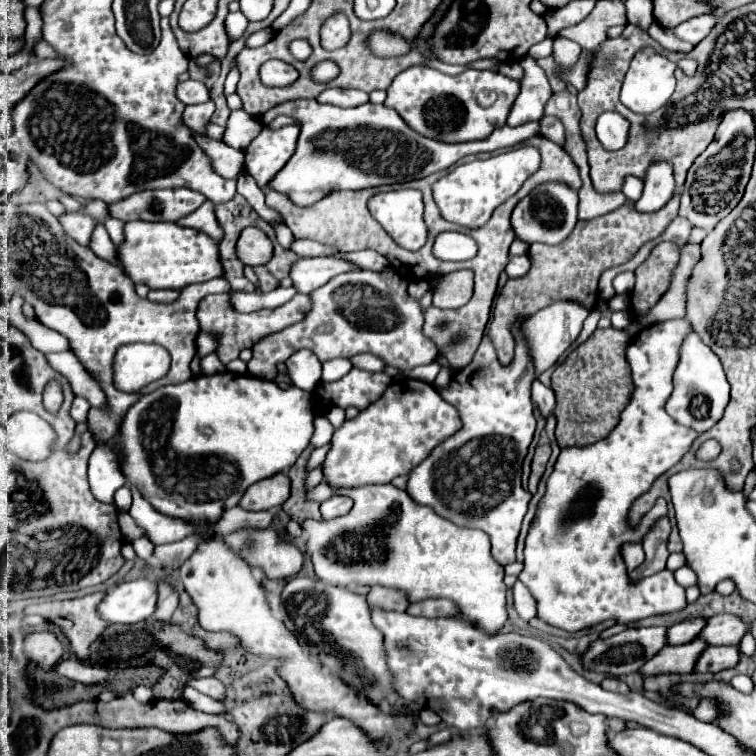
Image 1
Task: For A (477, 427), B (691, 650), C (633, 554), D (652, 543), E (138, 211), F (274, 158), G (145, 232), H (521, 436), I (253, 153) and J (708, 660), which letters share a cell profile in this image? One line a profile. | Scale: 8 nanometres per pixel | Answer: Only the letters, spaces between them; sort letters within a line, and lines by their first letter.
A H
B
C
D
E
F I
G
J

